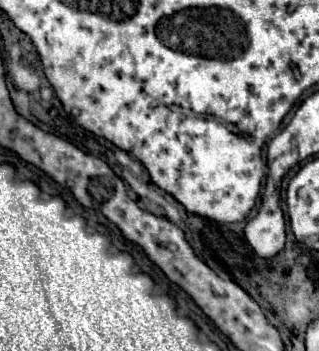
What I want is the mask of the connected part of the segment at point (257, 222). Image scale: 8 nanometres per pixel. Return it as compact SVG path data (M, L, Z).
M266 184L266 192L262 194L260 210L246 224L244 236L246 236L248 244L254 248L254 252L258 256L262 256L262 258L272 258L272 256L276 256L284 248L284 242L286 242L286 224L284 224L284 212L280 208L280 192L278 190L268 190L268 184Z

